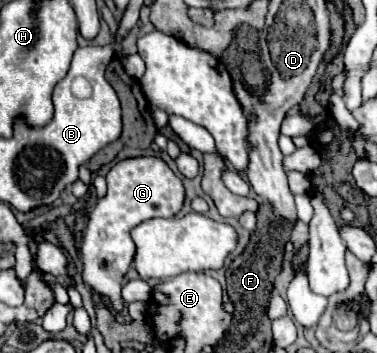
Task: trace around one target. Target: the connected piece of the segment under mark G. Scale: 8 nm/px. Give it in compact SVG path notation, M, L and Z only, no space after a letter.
M156 156L118 162L108 172L106 182L108 194L98 200L88 214L80 256L84 264L86 286L106 298L110 302L110 308L122 310L122 278L130 270L136 254L130 230L150 218L174 218L184 204L184 186L178 176L174 176L174 172L164 164L164 160Z

